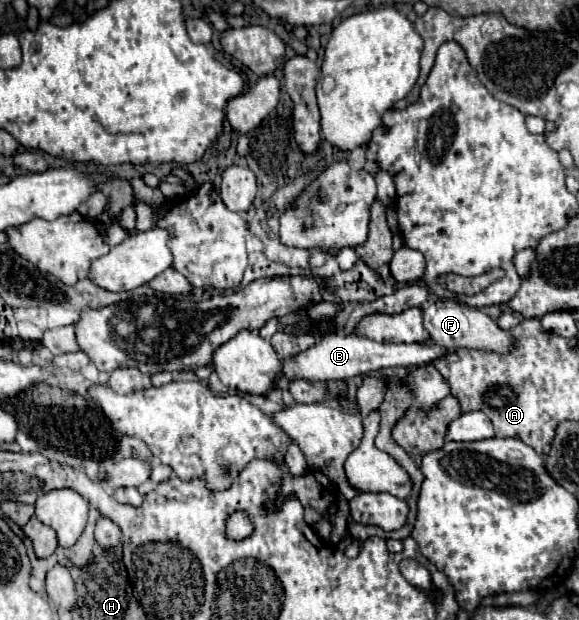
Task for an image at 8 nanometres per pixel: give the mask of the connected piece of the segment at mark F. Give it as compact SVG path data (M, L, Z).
M436 299L422 307L422 317L424 317L424 329L430 333L430 339L448 351L468 347L468 349L492 349L498 353L506 353L512 347L512 339L504 329L500 329L482 311L468 307L464 303L458 303L452 299L446 299L446 301Z

